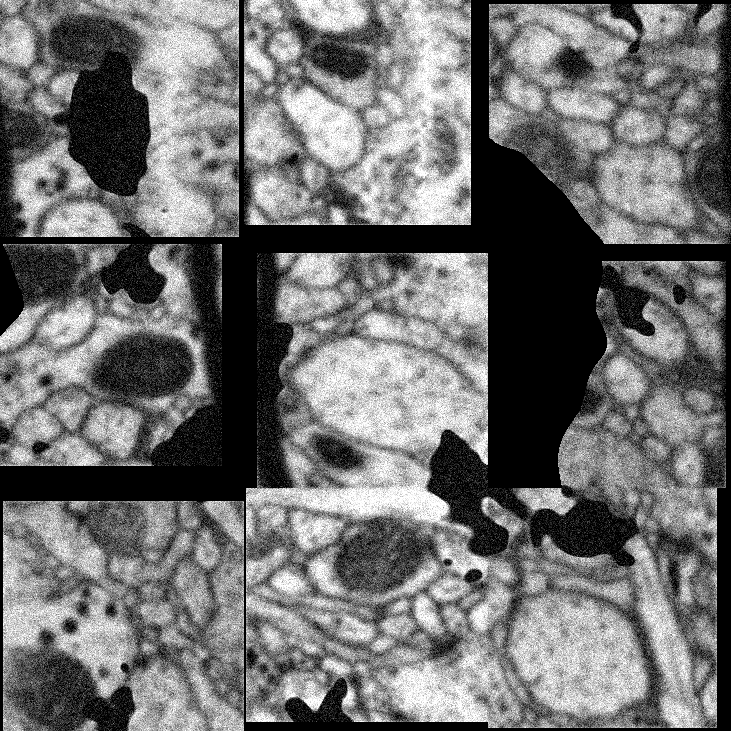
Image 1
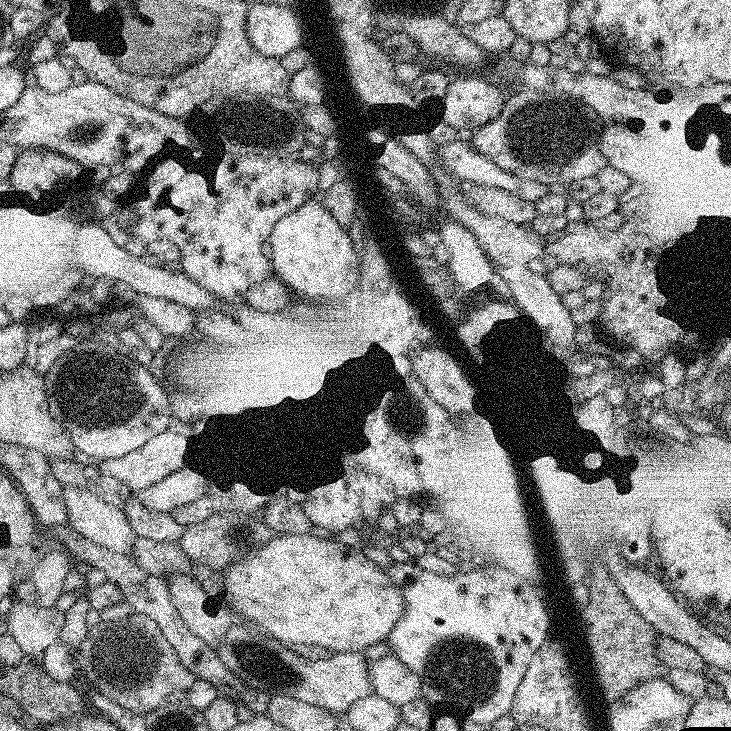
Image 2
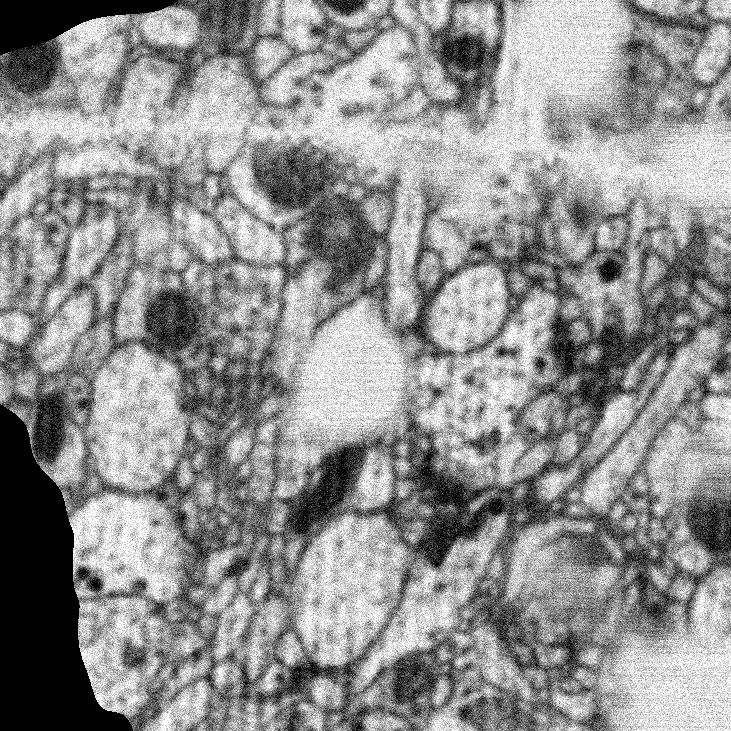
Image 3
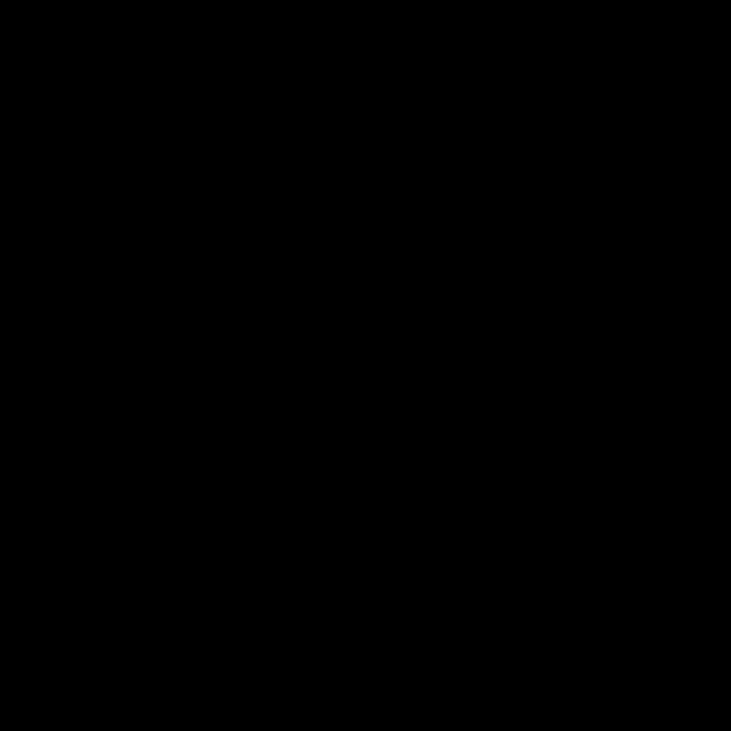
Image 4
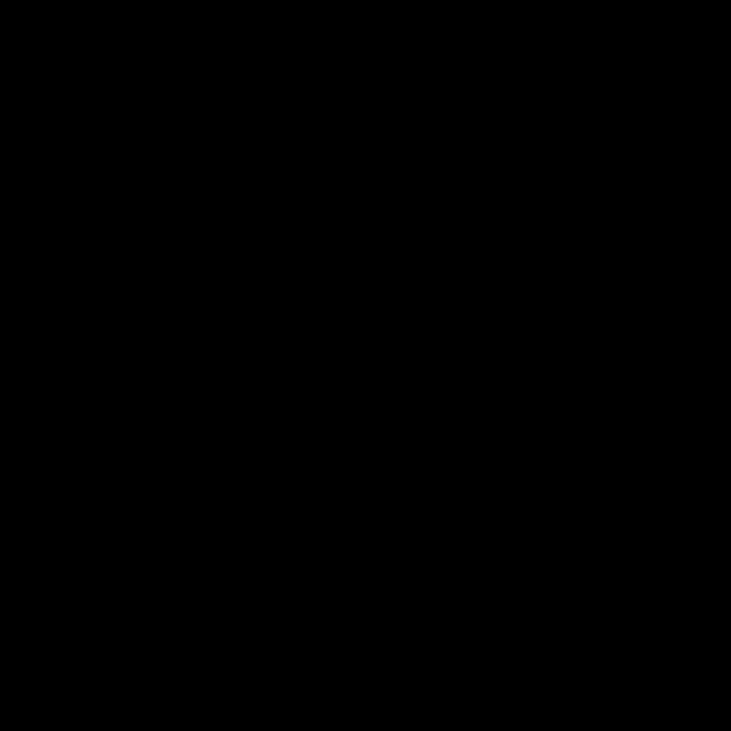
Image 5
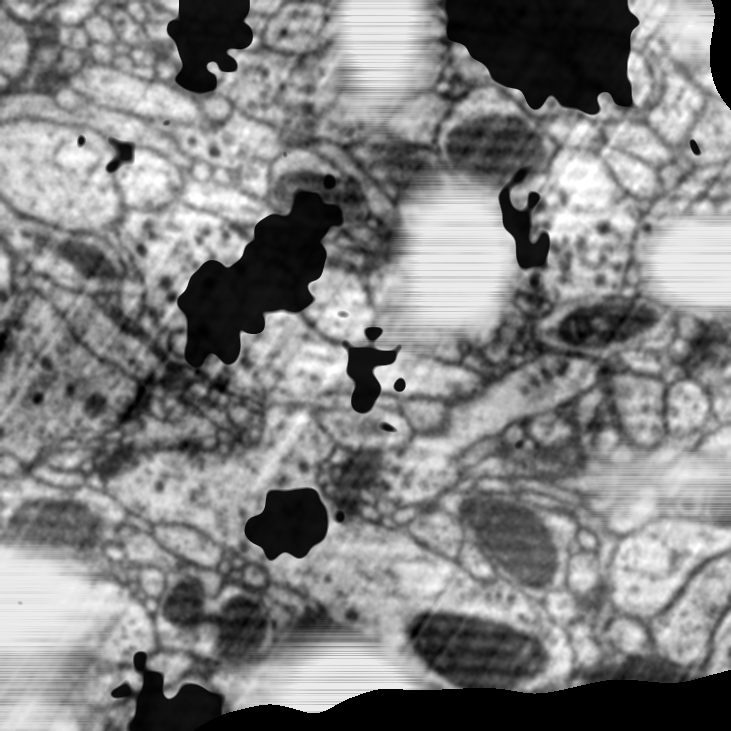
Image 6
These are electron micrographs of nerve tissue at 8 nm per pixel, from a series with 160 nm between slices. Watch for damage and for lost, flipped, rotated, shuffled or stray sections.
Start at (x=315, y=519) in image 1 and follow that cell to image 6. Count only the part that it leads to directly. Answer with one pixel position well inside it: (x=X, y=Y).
(x=192, y=545)

